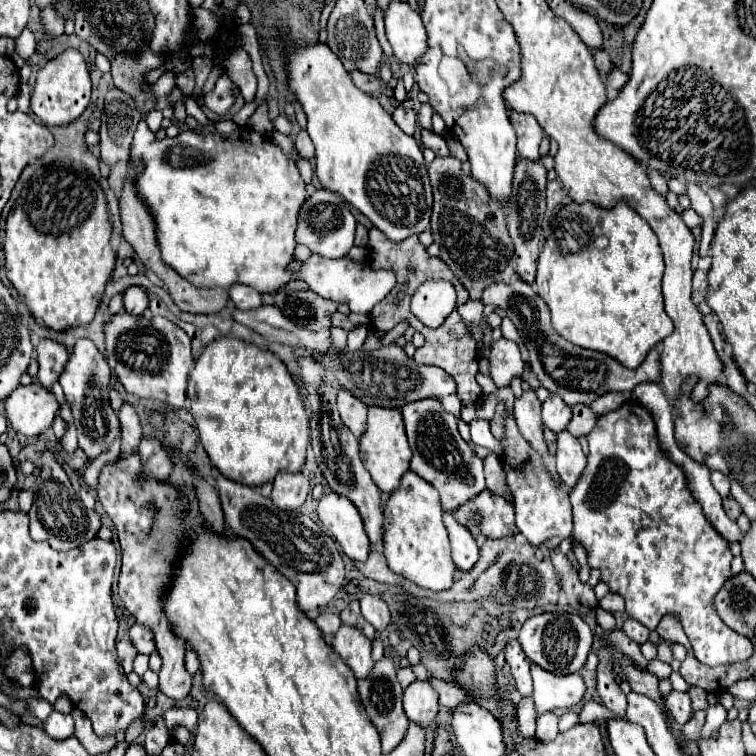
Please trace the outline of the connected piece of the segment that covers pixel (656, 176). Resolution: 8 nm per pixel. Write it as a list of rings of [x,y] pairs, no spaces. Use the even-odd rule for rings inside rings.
[[[650,170],[648,176],[650,176],[650,184],[652,184],[652,188],[654,188],[656,192],[660,192],[660,194],[666,194],[666,192],[668,192],[668,184],[666,184],[666,180],[664,180],[664,176],[662,176],[660,172]]]

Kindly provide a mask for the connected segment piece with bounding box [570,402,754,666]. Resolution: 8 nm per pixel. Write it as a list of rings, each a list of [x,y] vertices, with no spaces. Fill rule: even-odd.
[[[626,402],[618,410],[600,416],[586,438],[590,446],[588,464],[576,486],[570,490],[570,502],[574,514],[572,538],[586,548],[590,568],[602,572],[602,582],[610,586],[610,592],[616,592],[626,600],[628,616],[642,622],[648,630],[654,630],[662,616],[676,614],[690,638],[694,656],[702,664],[722,666],[746,662],[754,652],[752,640],[730,630],[712,606],[714,594],[732,574],[732,552],[726,538],[706,522],[702,508],[694,502],[694,496],[686,486],[682,470],[662,454],[652,414],[638,402]]]

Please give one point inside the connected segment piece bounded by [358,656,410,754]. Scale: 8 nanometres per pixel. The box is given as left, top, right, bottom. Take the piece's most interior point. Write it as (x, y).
(381, 694)

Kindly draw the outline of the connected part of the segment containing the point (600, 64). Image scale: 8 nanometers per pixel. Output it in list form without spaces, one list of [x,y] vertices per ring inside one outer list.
[[[598,48],[598,50],[592,50],[592,56],[594,56],[594,62],[596,62],[596,68],[600,70],[600,74],[606,74],[610,70],[610,58],[608,58],[608,52],[604,48]]]

